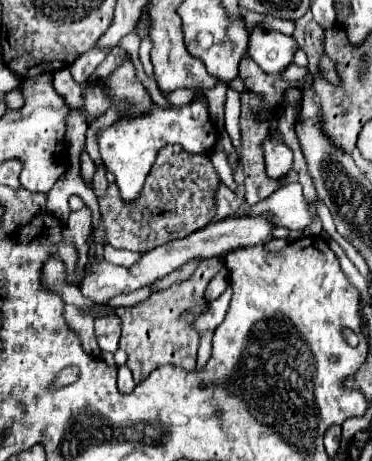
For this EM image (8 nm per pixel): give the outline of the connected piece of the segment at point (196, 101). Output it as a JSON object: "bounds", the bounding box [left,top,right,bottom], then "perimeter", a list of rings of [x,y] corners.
{"bounds":[97,96,218,202],"perimeter":[[[195,96],[185,106],[161,108],[155,102],[149,112],[141,112],[133,118],[121,118],[105,130],[97,132],[97,144],[103,158],[103,164],[109,172],[115,174],[121,188],[121,197],[129,202],[129,197],[138,197],[147,174],[157,158],[157,152],[165,144],[181,144],[189,154],[205,154],[215,146],[218,132],[211,122],[209,104],[205,96]]]}

